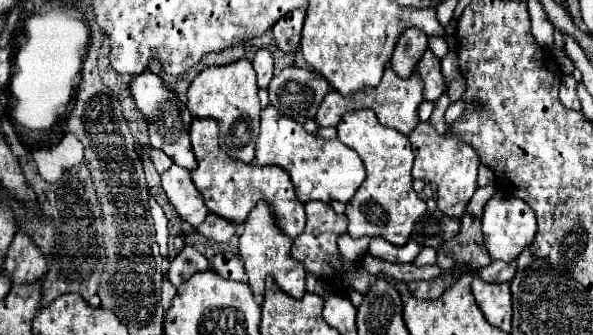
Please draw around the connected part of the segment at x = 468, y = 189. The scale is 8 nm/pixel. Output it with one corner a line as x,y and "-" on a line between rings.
419,123
415,131
409,135
409,141
415,153
413,177
435,183
437,185
437,207
447,217
459,219
465,213
467,203
477,189
477,167
481,163
479,155
467,143
455,139
455,135
451,133
439,135
429,123

